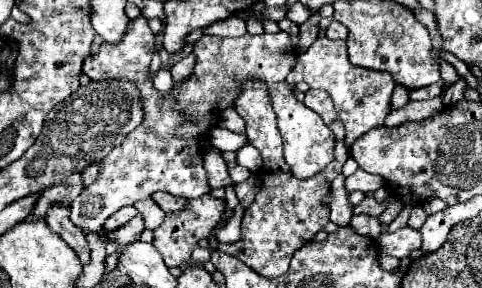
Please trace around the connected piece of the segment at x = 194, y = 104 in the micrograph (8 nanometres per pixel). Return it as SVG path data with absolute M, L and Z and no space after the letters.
M139 16L130 20L121 41L103 41L101 49L97 53L91 53L83 61L83 73L89 75L89 79L93 81L113 77L127 77L129 81L135 81L141 91L145 119L141 127L131 131L123 139L123 143L99 163L99 177L91 185L83 187L83 191L73 199L69 219L81 231L99 233L107 217L111 217L125 205L133 205L135 201L151 197L155 191L167 191L185 199L205 195L209 191L207 173L203 165L201 147L197 145L195 137L209 135L221 111L233 107L241 79L249 75L261 77L269 87L273 111L277 115L277 125L283 137L285 161L291 167L293 175L299 179L313 177L317 171L321 171L327 163L333 161L333 131L325 127L325 123L315 111L295 99L295 89L287 83L287 75L295 67L297 59L287 33L279 31L275 35L245 33L241 37L201 37L193 47L193 53L197 57L195 73L181 85L173 87L171 95L165 101L159 99L159 93L149 79L153 44L151 39L147 38L154 38L154 34L148 21Z

